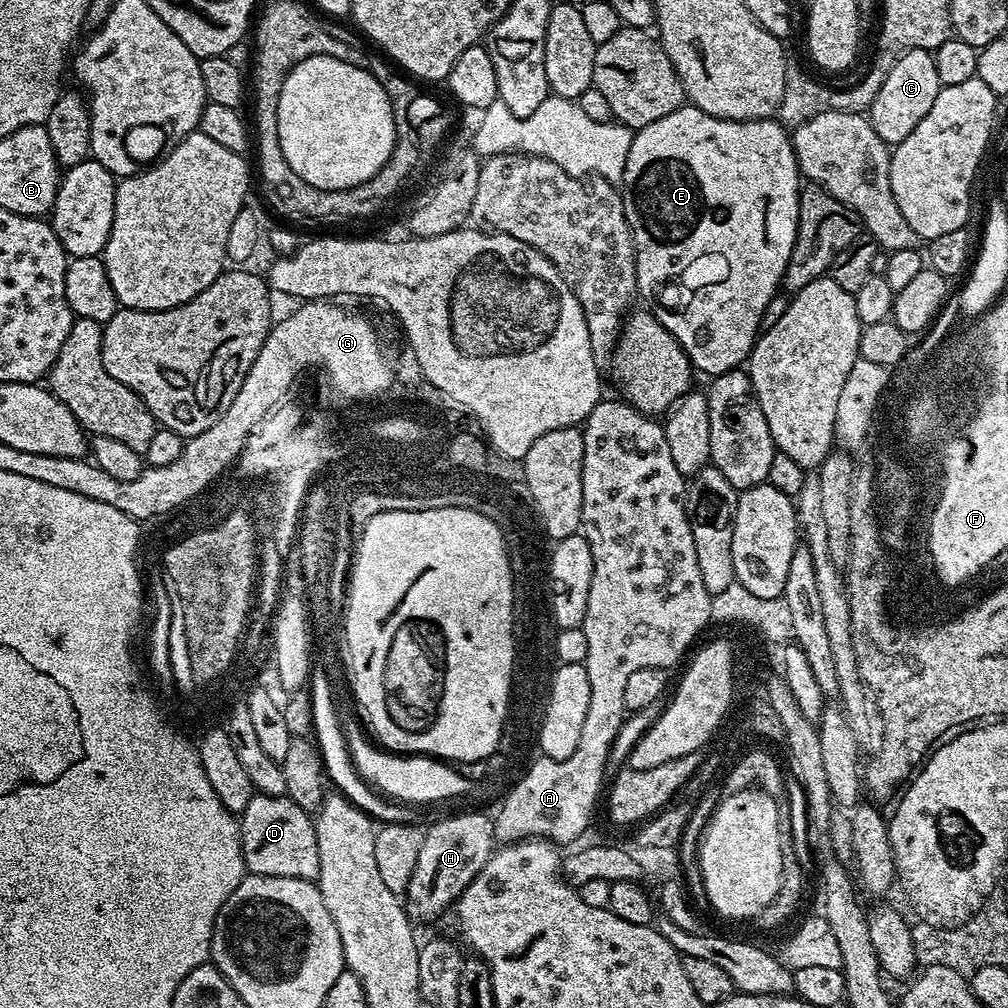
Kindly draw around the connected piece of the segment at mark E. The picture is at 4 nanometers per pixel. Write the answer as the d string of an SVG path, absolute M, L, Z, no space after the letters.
M685 106L674 110L674 114L666 114L666 118L658 118L658 122L650 122L650 126L639 129L633 135L624 167L622 195L626 222L632 231L636 251L636 291L639 299L642 298L649 304L645 305L658 318L658 322L666 326L670 334L674 334L680 349L688 355L688 361L697 373L705 372L705 377L711 378L721 376L723 372L734 372L752 355L752 347L756 345L756 338L762 331L762 314L781 291L784 271L788 268L790 254L796 245L801 187L802 177L792 149L792 137L789 129L776 118L723 120L697 108Z

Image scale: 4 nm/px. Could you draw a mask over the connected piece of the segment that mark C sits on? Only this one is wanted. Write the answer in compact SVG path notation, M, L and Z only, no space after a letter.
M910 49L904 52L893 64L893 68L878 90L877 97L866 112L872 121L878 138L889 146L895 146L903 142L914 131L914 126L926 118L930 106L934 106L934 98L938 98L941 90L941 82L938 78L938 70L934 70L934 58L932 52L926 49Z

